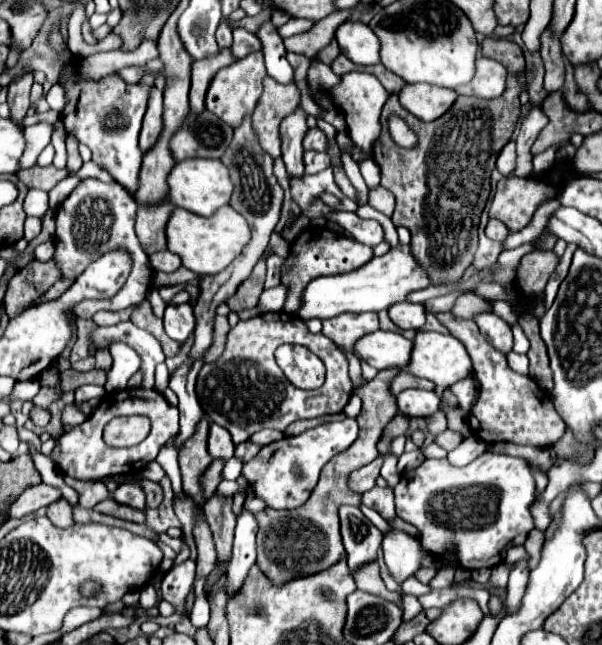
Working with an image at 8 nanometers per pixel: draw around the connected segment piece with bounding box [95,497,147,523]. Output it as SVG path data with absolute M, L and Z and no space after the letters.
M105 499L101 503L95 505L97 511L101 513L107 513L107 515L113 515L113 517L119 517L119 519L127 519L127 521L135 521L135 523L145 523L147 515L145 511L135 511L135 507L127 507L127 505L121 505L117 503L115 499Z

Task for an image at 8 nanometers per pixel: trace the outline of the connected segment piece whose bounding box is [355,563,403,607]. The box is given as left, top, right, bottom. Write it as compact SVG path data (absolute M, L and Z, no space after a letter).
M369 563L369 565L363 567L361 571L357 571L357 573L355 573L355 583L357 583L357 587L363 589L363 591L373 593L373 595L377 595L377 597L383 597L383 599L387 599L389 603L395 603L397 607L403 607L401 595L399 595L399 593L391 593L391 591L385 587L385 583L383 583L383 579L381 579L381 575L379 575L379 565L377 565L377 563Z

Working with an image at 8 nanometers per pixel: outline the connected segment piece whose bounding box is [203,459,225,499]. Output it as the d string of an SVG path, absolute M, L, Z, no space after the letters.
M215 459L215 463L209 465L209 471L205 471L203 487L207 491L207 499L215 493L219 481L223 481L223 467L225 467L225 461L223 459Z

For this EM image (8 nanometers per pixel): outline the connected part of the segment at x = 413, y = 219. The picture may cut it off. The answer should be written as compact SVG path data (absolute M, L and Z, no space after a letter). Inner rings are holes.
M487 37L483 41L483 55L491 57L499 63L503 63L509 71L507 91L499 99L475 99L475 97L459 97L455 105L435 123L423 123L415 115L411 115L407 109L401 107L397 95L389 95L383 113L381 113L381 137L377 139L373 147L373 159L381 167L381 185L389 189L395 195L395 211L393 211L393 223L403 225L411 231L411 251L417 255L417 259L427 269L433 285L453 283L463 277L463 271L473 263L473 255L477 249L477 225L481 211L489 197L489 177L495 167L497 155L503 149L503 145L511 139L511 133L515 129L515 121L521 117L521 103L519 103L519 83L515 79L515 73L525 71L525 57L519 45L507 39L495 39ZM389 115L401 117L417 135L417 147L405 149L399 147L387 129Z

